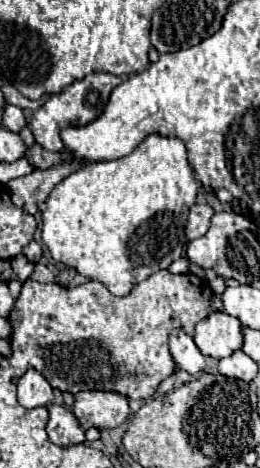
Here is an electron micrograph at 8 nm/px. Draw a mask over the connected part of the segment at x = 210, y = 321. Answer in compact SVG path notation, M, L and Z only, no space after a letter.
M214 311L196 325L194 341L206 357L212 359L228 357L234 351L242 349L244 343L242 323L238 323L238 319L234 319L232 315Z

